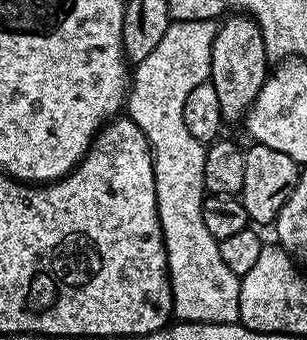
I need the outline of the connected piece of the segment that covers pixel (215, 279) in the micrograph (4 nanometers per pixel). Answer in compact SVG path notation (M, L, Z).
M178 20L170 23L167 34L163 34L163 38L159 41L159 46L155 46L155 50L151 50L151 54L147 54L147 58L143 58L143 62L132 69L131 87L127 93L128 119L133 120L135 126L139 126L139 130L143 130L143 134L149 143L149 149L153 151L153 173L155 174L155 194L157 195L158 220L161 223L161 234L165 245L170 290L173 292L172 315L176 317L178 321L186 324L235 324L238 323L241 318L241 315L239 314L240 279L225 265L225 263L223 263L223 257L219 255L219 246L217 245L218 240L211 234L211 230L207 230L207 225L203 222L201 201L204 200L207 195L205 191L205 175L203 174L206 145L200 144L195 138L191 138L191 134L187 130L187 125L183 123L183 102L187 102L187 94L191 94L191 90L195 90L195 86L199 86L209 80L209 71L211 70L211 50L213 49L213 39L217 34L218 27L219 24L217 20Z

